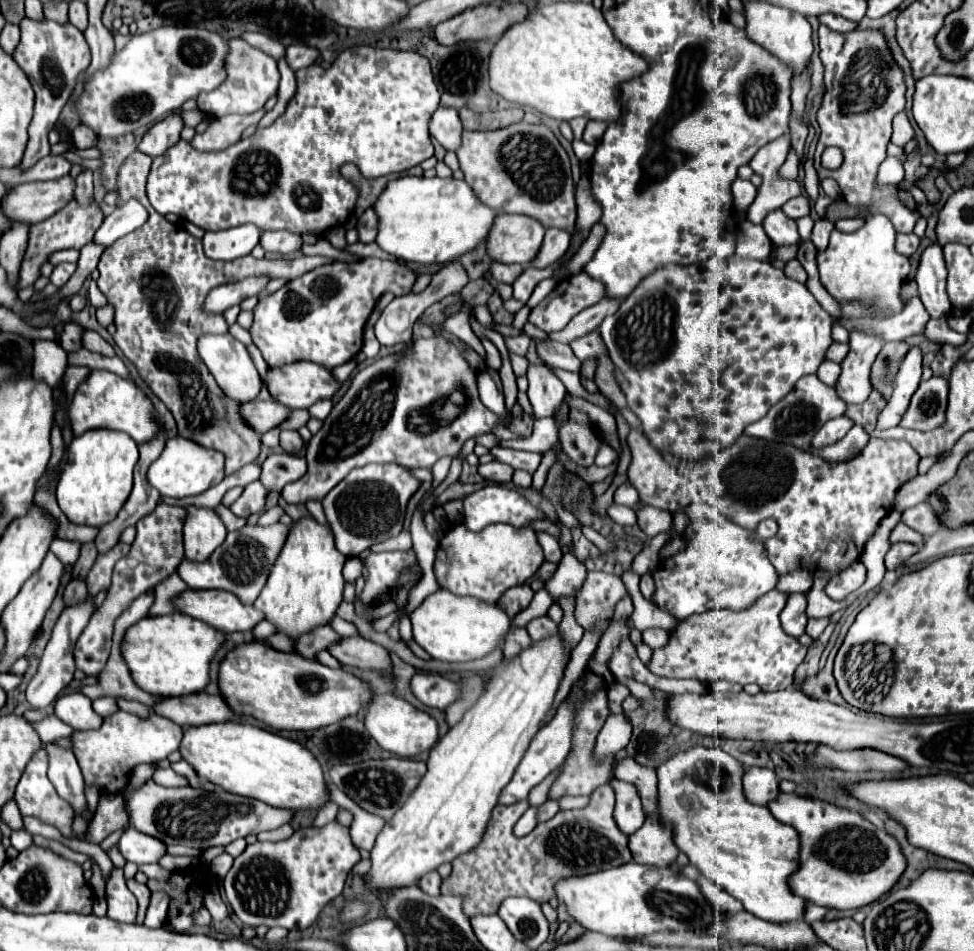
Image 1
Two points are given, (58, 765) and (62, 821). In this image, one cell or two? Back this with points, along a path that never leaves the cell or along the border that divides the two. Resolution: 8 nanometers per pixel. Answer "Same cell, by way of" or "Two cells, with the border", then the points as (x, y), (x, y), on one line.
Two cells, with the border (42, 750), (46, 753), (49, 781), (57, 790), (59, 797), (69, 803), (74, 809), (76, 816)

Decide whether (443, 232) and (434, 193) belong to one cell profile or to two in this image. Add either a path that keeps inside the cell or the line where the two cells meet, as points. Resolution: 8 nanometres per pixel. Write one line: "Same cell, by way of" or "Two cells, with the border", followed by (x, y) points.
Same cell, by way of (426, 216)

